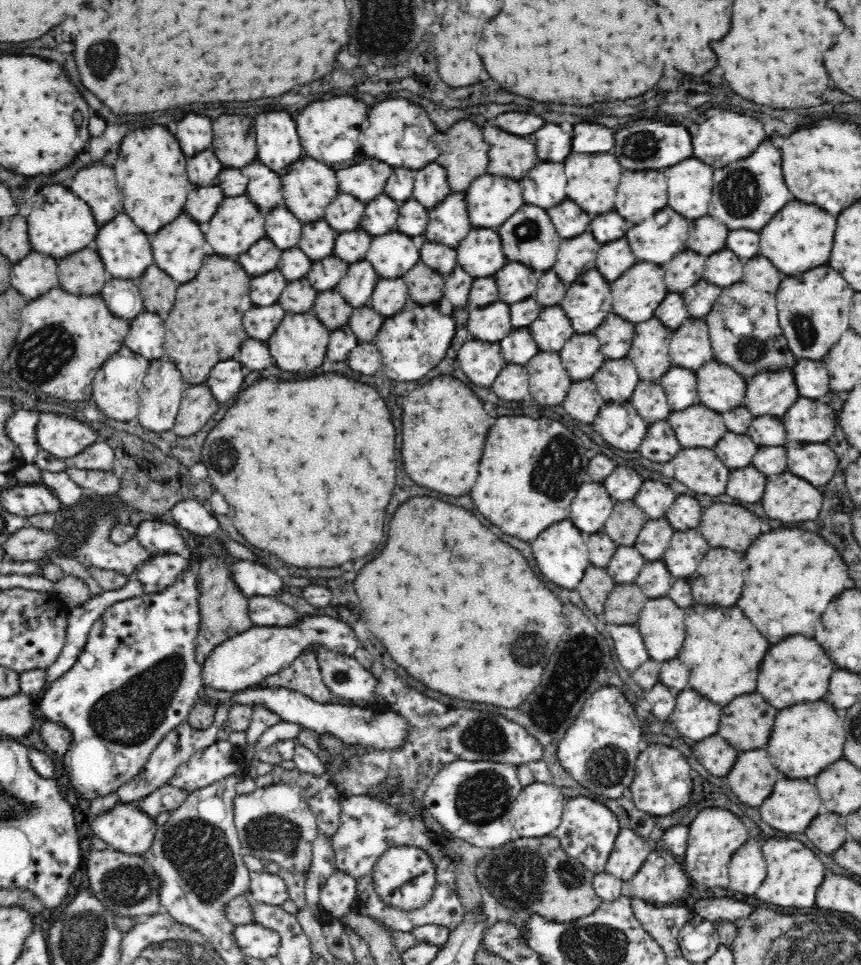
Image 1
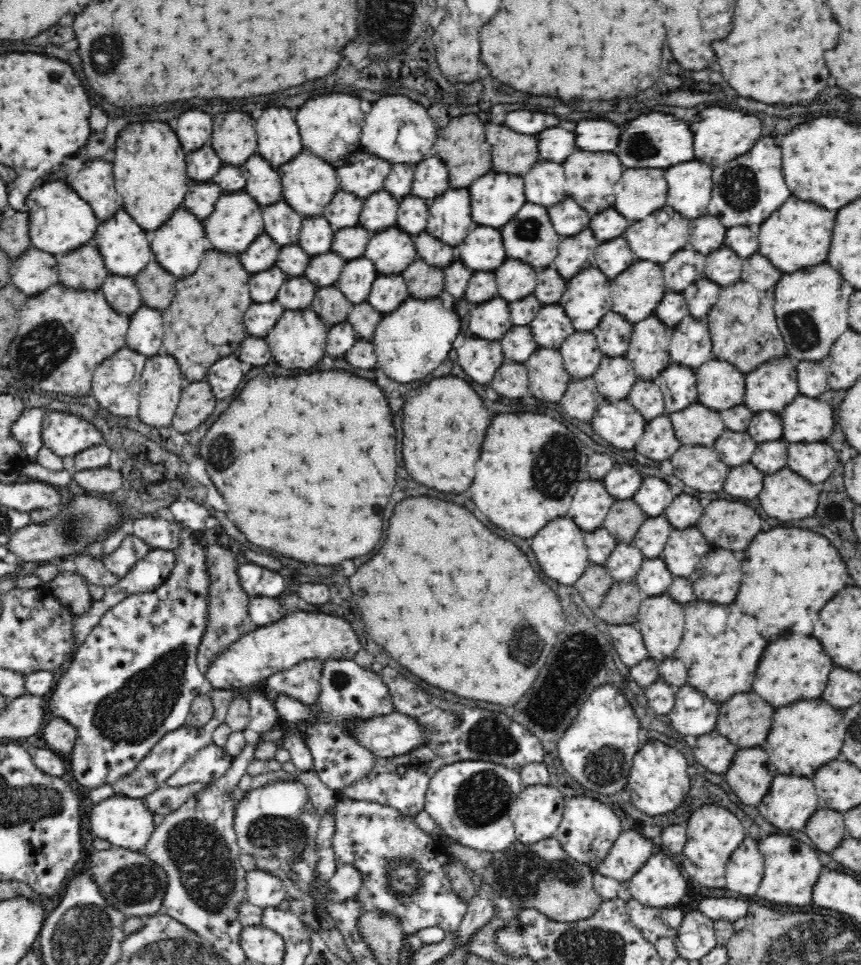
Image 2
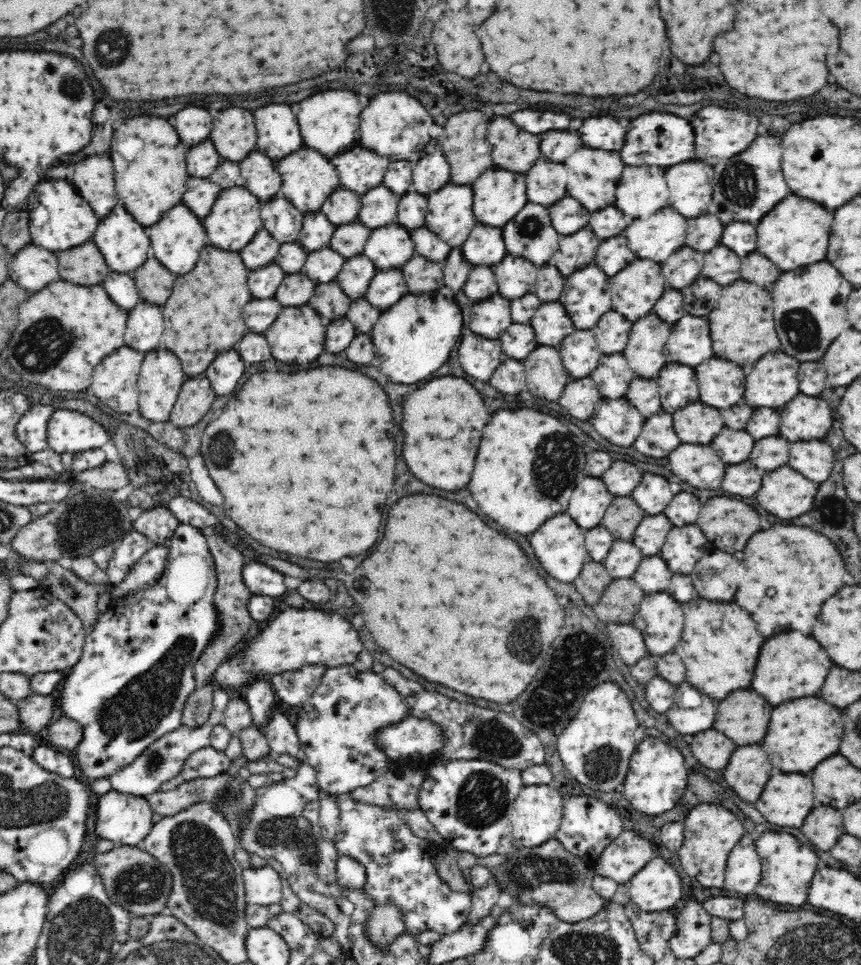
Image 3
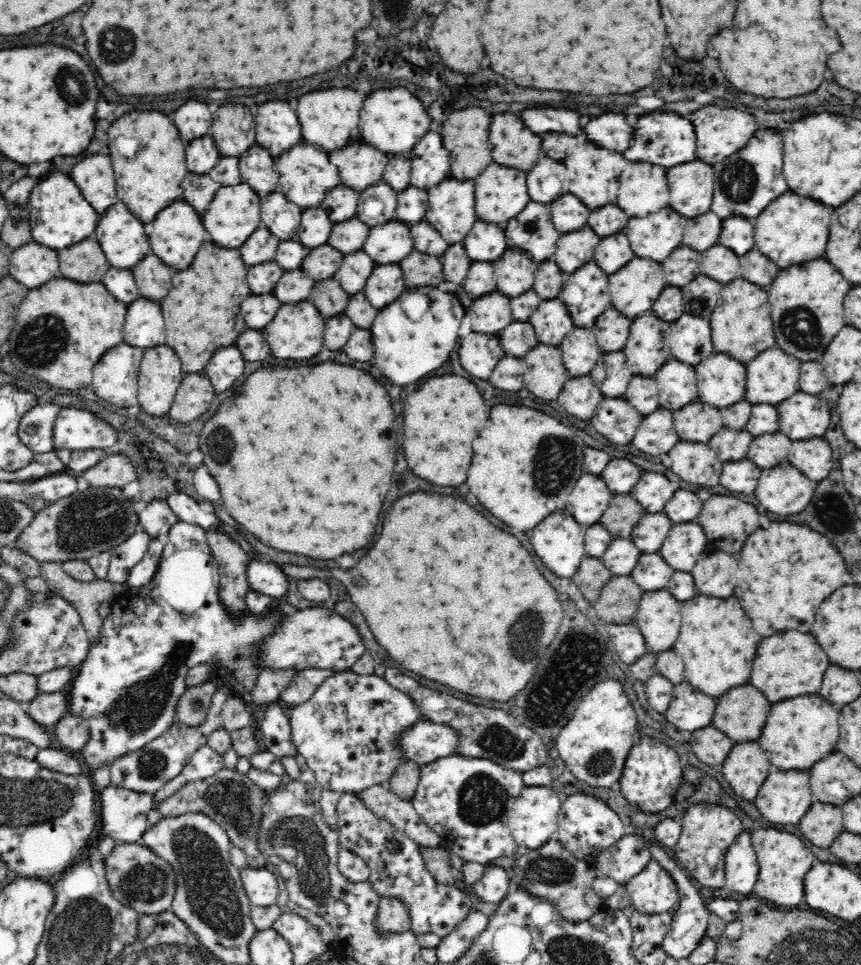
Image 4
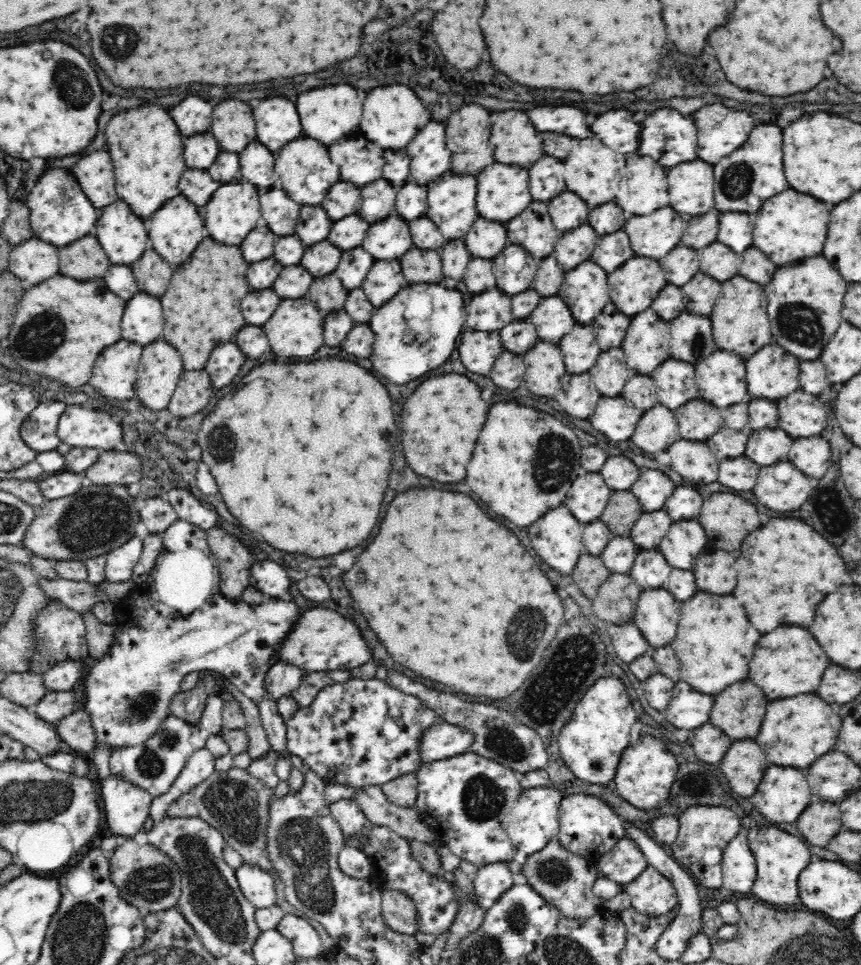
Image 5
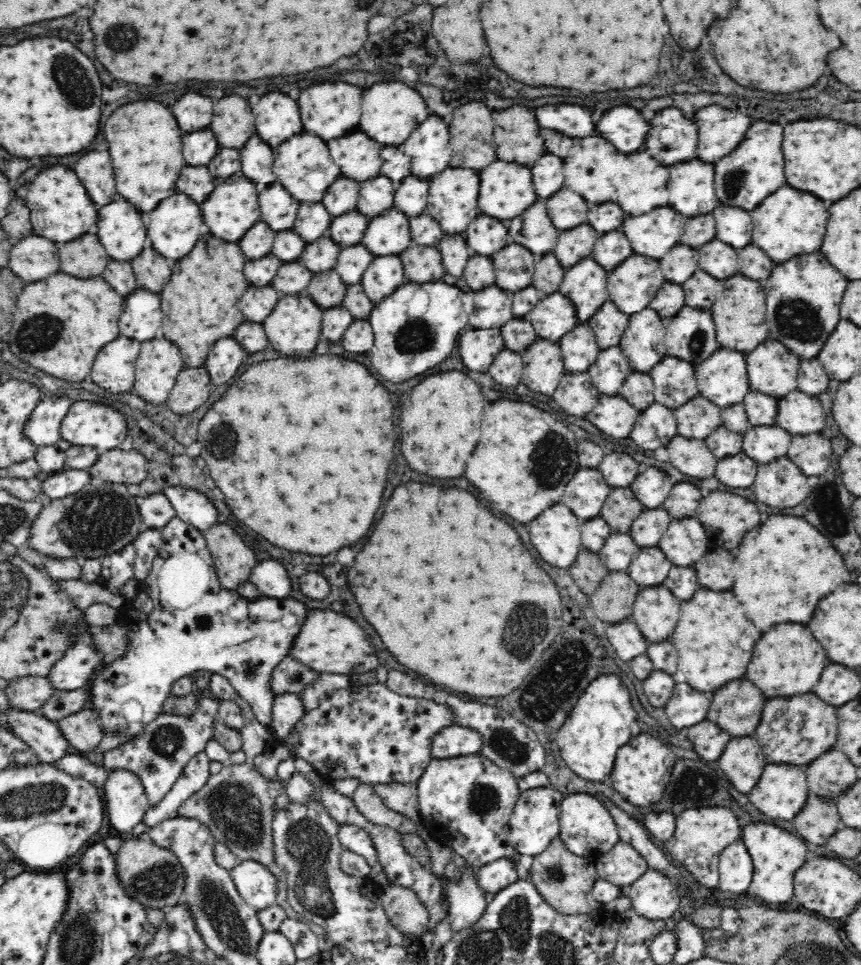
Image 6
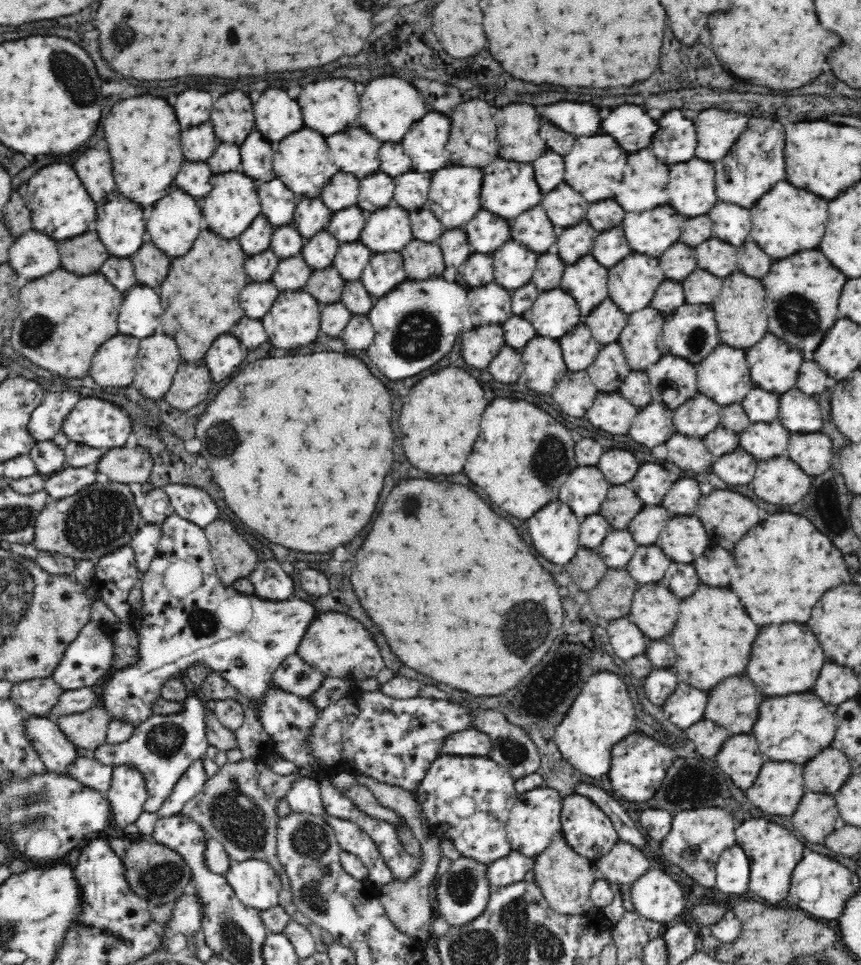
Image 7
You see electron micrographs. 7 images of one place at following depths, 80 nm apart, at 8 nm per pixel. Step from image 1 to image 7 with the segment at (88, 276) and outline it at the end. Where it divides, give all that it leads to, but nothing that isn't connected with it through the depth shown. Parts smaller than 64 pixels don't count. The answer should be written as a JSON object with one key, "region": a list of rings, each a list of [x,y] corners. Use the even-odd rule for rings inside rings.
{"region":[[[86,232],[68,242],[60,242],[62,268],[74,274],[92,274],[98,272],[100,266],[108,258],[106,246],[100,242],[96,232]]]}

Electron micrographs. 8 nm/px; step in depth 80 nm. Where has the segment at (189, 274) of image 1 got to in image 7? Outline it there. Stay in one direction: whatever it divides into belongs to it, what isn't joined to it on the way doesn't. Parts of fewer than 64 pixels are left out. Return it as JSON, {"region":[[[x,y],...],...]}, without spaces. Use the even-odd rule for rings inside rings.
{"region":[[[170,186],[168,194],[162,200],[158,200],[151,208],[152,212],[146,218],[146,230],[152,238],[152,242],[156,244],[156,248],[166,252],[168,256],[186,254],[192,248],[192,242],[198,238],[200,230],[208,228],[196,200],[176,186]]]}

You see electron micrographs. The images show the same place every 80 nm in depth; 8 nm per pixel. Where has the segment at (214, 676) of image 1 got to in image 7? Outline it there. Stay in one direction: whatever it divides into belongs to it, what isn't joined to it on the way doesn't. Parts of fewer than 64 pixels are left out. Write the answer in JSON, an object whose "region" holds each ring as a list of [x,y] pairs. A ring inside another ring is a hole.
{"region":[[[340,612],[320,614],[308,628],[308,634],[304,636],[297,654],[326,677],[344,678],[353,683],[357,680],[376,679],[384,668],[384,660],[372,634],[364,628],[364,624]]]}

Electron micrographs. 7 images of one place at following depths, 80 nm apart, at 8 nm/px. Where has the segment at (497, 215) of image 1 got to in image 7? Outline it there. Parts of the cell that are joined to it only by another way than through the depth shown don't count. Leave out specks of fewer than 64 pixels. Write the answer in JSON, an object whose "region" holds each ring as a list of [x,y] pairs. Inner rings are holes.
{"region":[[[502,158],[494,160],[484,168],[484,186],[482,186],[482,208],[490,210],[502,218],[516,218],[522,214],[522,210],[530,210],[532,206],[540,204],[542,192],[536,184],[532,164],[522,164],[522,162],[506,162]]]}

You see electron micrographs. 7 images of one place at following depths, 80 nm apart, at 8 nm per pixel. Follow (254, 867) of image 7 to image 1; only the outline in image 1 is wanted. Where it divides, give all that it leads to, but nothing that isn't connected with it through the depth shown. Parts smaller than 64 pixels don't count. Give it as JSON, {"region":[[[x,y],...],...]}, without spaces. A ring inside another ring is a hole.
{"region":[[[249,871],[249,893],[257,904],[281,906],[289,899],[284,880],[271,873]]]}

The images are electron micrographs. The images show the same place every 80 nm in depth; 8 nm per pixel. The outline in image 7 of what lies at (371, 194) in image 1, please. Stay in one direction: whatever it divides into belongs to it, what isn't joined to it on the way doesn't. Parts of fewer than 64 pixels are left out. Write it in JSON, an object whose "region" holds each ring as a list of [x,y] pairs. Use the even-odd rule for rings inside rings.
{"region":[[[354,126],[325,139],[332,152],[332,160],[340,166],[340,171],[352,172],[361,179],[380,169],[381,163],[376,162],[376,156],[382,144],[364,128]]]}

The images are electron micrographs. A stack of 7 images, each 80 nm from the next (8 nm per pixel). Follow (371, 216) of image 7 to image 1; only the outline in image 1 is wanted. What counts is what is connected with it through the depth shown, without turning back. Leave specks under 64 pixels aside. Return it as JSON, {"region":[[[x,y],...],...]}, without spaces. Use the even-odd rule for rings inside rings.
{"region":[[[398,230],[380,234],[380,236],[373,236],[368,252],[365,254],[365,259],[372,263],[380,278],[400,278],[421,260],[420,251],[414,245],[412,237]]]}

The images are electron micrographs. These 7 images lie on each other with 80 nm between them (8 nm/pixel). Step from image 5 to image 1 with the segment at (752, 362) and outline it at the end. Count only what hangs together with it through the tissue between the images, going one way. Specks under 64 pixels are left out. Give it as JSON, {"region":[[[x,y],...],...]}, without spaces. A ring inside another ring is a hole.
{"region":[[[780,368],[772,372],[760,370],[758,374],[748,377],[746,382],[748,390],[744,404],[754,416],[782,416],[798,398],[792,368]]]}

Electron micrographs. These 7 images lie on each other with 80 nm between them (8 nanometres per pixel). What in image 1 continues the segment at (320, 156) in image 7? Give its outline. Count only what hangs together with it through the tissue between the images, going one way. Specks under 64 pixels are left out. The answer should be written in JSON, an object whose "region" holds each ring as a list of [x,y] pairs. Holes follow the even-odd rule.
{"region":[[[306,154],[300,156],[297,162],[294,162],[292,166],[288,166],[288,174],[281,176],[285,206],[302,223],[322,219],[325,210],[338,197],[340,192],[335,174],[336,171],[330,166],[310,158]]]}

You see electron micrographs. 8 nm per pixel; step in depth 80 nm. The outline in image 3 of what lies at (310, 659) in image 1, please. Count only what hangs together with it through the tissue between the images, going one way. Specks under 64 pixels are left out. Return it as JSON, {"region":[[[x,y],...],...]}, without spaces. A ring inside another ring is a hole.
{"region":[[[308,665],[295,671],[274,675],[272,684],[278,702],[285,702],[290,706],[301,706],[308,702],[322,682],[326,669],[322,665]]]}

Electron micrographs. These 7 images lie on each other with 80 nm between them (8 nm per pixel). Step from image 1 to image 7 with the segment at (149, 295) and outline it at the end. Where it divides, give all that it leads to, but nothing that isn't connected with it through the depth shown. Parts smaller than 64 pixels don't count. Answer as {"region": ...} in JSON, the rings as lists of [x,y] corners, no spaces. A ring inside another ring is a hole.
{"region":[[[144,242],[140,250],[132,256],[132,264],[136,270],[136,278],[140,284],[146,286],[160,286],[160,280],[166,278],[170,260],[162,254],[152,242]]]}

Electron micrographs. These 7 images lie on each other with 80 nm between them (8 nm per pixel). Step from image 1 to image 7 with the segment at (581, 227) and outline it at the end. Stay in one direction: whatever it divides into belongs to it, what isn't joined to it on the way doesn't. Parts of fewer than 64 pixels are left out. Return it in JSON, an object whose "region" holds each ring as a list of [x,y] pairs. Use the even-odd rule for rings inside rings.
{"region":[[[560,184],[556,186],[556,190],[544,196],[542,208],[546,210],[546,214],[556,226],[568,228],[586,220],[588,202],[578,192],[574,192],[568,184]]]}

